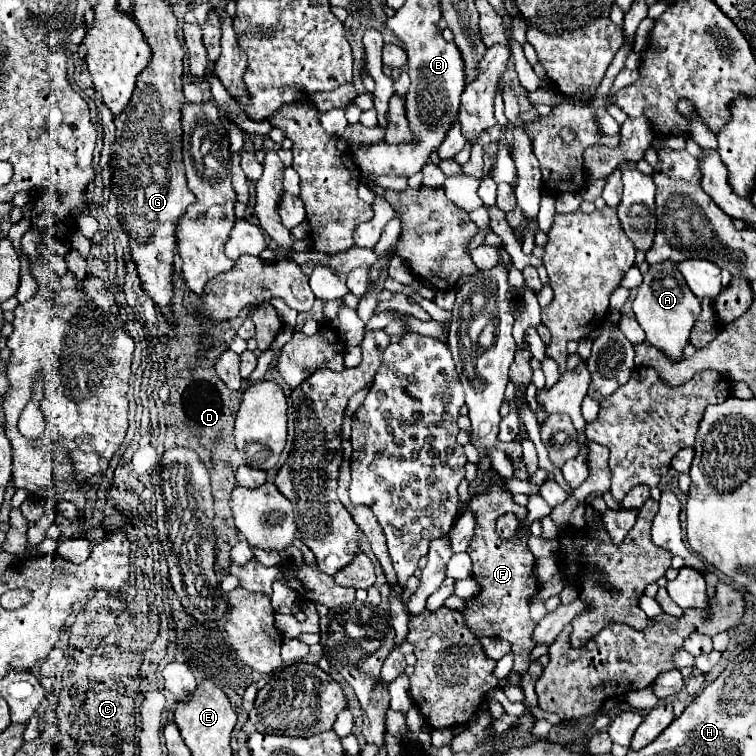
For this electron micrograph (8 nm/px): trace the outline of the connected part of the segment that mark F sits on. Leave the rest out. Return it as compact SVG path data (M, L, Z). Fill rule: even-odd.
M493 470L493 478L487 492L477 496L477 500L473 500L471 510L477 512L479 526L477 526L477 536L469 542L467 552L473 558L473 578L481 586L481 592L477 594L477 598L467 600L469 608L463 612L463 616L465 616L465 622L475 622L477 618L479 638L497 636L511 642L513 654L515 654L513 672L523 674L525 668L529 666L529 654L535 646L531 640L535 622L529 616L529 600L537 590L537 580L533 574L535 556L527 550L525 538L501 540L495 532L495 520L505 512L513 512L523 522L523 518L527 516L527 508L513 502L513 494L505 490L503 476L497 470Z

